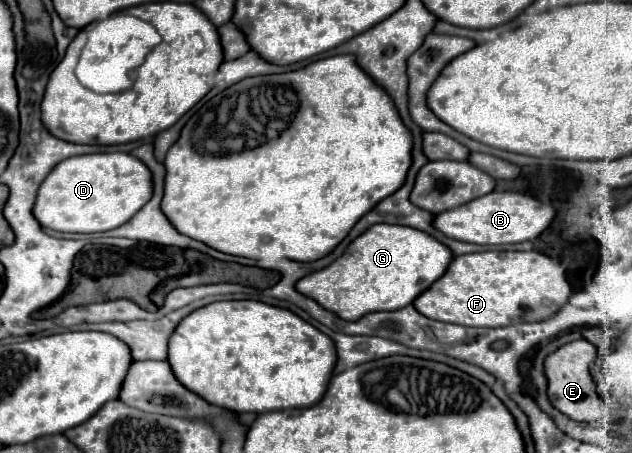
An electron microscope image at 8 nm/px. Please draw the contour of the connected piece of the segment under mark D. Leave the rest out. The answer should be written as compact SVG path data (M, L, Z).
M129 153L69 157L53 167L37 189L33 215L45 229L63 233L99 233L127 223L151 195L151 171Z

